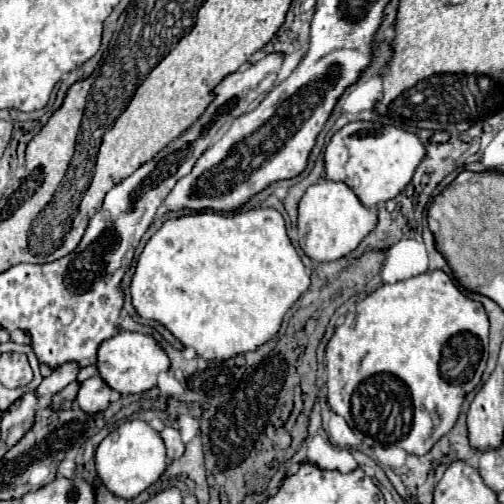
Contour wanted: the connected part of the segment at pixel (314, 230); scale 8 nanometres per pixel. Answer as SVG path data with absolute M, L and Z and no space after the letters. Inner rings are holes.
M321 180L305 190L297 206L297 234L301 250L315 262L333 262L353 252L357 244L373 230L377 214L369 212L349 186L343 182Z

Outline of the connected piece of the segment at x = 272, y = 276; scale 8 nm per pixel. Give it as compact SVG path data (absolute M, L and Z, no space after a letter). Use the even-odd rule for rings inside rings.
M251 208L245 212L231 212L231 214L219 214L219 212L211 212L211 210L203 210L203 212L195 212L195 214L185 214L179 218L169 218L163 222L163 226L147 240L135 272L131 276L129 282L129 294L131 294L131 304L137 310L137 314L141 318L147 320L157 320L159 324L163 324L183 346L191 346L195 348L197 356L201 356L203 360L227 360L233 358L237 354L245 354L255 350L257 346L261 346L263 342L267 342L269 338L273 338L281 326L281 320L285 316L285 312L293 306L293 302L309 288L309 272L305 270L297 250L291 246L287 232L285 232L285 222L283 216L273 210L273 208Z

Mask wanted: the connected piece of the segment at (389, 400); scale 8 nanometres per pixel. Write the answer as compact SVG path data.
M429 270L429 272L425 272L421 276L413 276L409 280L399 280L395 284L383 284L377 290L373 290L371 294L367 294L363 300L359 300L355 304L353 312L345 314L345 322L335 328L331 340L327 342L327 348L325 348L325 356L327 356L327 402L335 414L345 418L349 428L355 432L355 436L367 448L391 444L391 446L403 448L407 454L425 454L431 450L431 446L441 436L445 436L453 428L453 424L457 422L461 404L465 400L465 394L471 392L481 382L481 374L485 370L485 364L487 364L489 357L488 334L489 320L485 308L481 308L481 304L477 304L477 300L467 298L443 270Z

